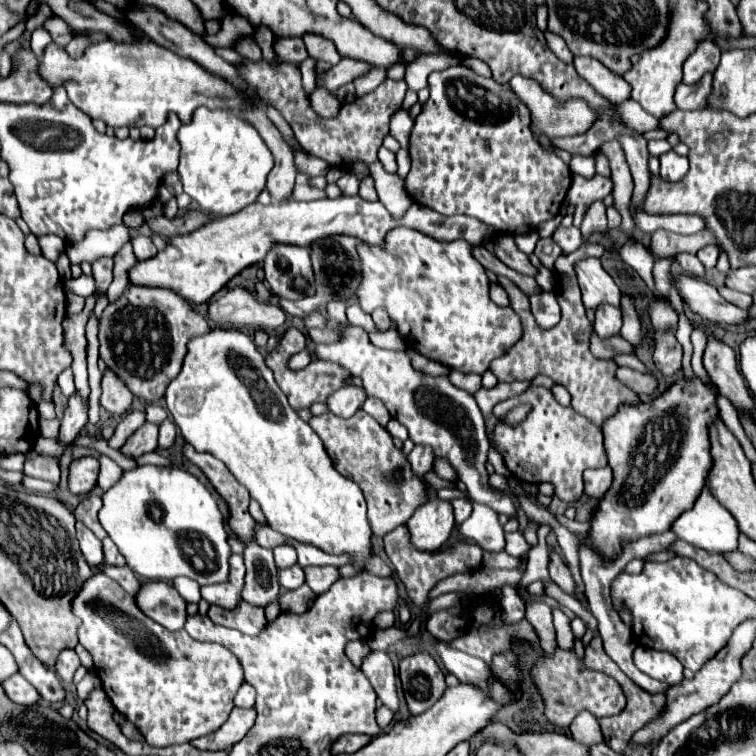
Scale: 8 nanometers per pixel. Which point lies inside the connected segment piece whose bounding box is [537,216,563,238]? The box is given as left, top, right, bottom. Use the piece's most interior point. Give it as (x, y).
(547, 228)

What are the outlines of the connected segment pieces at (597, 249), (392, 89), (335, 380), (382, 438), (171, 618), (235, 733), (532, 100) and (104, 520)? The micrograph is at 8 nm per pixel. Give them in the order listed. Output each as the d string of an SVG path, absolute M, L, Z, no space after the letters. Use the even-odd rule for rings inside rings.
M585 244L579 250L575 250L573 254L557 258L555 270L561 272L565 278L561 278L561 282L557 284L557 290L555 290L559 306L561 306L561 322L551 330L543 330L543 328L537 326L537 322L535 322L535 318L529 310L529 298L511 280L499 276L499 284L509 294L511 308L521 318L523 336L515 342L511 352L505 352L503 356L495 358L491 362L491 368L489 368L499 378L499 382L533 380L535 376L539 376L539 372L551 372L551 374L543 374L543 376L549 376L555 384L565 386L567 392L571 394L571 408L575 412L579 412L581 416L589 418L595 426L603 426L603 422L607 418L615 416L615 412L619 412L619 406L625 406L625 404L627 406L637 406L641 402L639 396L615 376L617 364L613 360L599 360L589 350L593 328L591 328L591 322L585 316L585 308L583 308L583 302L581 302L581 292L579 292L579 286L575 282L575 264L579 260L585 260L587 256L601 258L603 252L605 250L597 244Z
M243 58L243 62L237 64L235 70L247 84L251 84L257 90L263 104L269 104L281 112L281 116L293 128L295 138L303 150L325 160L329 166L347 168L355 160L365 162L375 180L379 200L389 208L393 218L399 220L401 216L405 216L405 212L407 212L407 208L411 208L413 200L411 200L411 196L407 196L407 190L403 188L403 180L397 174L385 172L383 164L377 158L377 150L381 148L383 138L389 134L389 118L401 106L401 102L405 98L407 84L403 84L403 80L385 80L367 96L357 98L351 104L343 104L337 118L323 120L311 110L311 104L301 86L299 68L295 64L275 64L275 62L267 62L267 60L251 62L251 60Z
M289 328L281 336L279 346L265 356L265 364L273 370L275 380L279 384L279 388L283 390L283 394L287 396L287 400L289 400L289 404L291 404L293 410L303 410L303 408L309 410L311 404L315 404L315 402L323 402L325 404L327 396L331 396L339 388L345 388L345 386L351 384L349 382L351 374L343 372L343 368L339 368L339 364L331 364L331 360L315 360L313 358L307 368L303 368L303 370L291 370L289 368L289 358L293 354L301 352L305 348L305 344L307 344L307 336L301 330L297 330L297 328Z
M359 410L351 418L339 418L327 412L323 416L313 416L309 420L309 426L323 440L325 450L331 456L335 468L361 486L375 536L385 536L399 524L405 524L415 512L415 508L427 500L423 482L411 472L407 458L393 444L391 434L367 412Z
M147 582L135 594L139 610L165 626L167 630L181 630L187 620L187 602L181 594L167 582Z
M233 708L229 720L213 734L209 736L201 736L191 740L191 744L199 750L227 750L231 748L231 744L237 744L247 730L253 726L255 722L255 710L243 710L243 708Z
M513 76L509 86L519 96L519 100L523 100L523 104L527 104L527 108L531 112L531 130L537 138L547 136L549 140L553 140L553 138L583 134L583 132L587 132L587 128L591 128L593 120L597 120L597 116L599 116L599 112L595 112L595 108L591 108L589 104L583 104L583 100L569 100L567 104L563 104L563 100L555 100L555 96L551 96L551 94L543 92L543 88L539 88L537 80L531 80L525 76Z
M137 466L123 472L121 480L103 494L99 522L125 556L127 566L145 580L173 580L177 576L187 576L201 586L227 580L227 558L231 550L227 544L223 514L209 490L185 470ZM183 532L195 532L207 538L213 546L213 556L205 556L205 552L199 554L197 550L187 552L187 548L183 552Z

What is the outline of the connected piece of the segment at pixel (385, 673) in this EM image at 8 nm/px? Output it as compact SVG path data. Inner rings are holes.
M371 652L361 666L361 672L369 678L377 700L389 710L399 710L399 696L395 688L395 670L387 652Z

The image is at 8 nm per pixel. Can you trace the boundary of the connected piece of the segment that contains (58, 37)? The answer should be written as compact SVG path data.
M59 16L49 18L49 20L45 22L45 28L51 32L51 36L53 36L53 40L55 40L57 44L63 46L63 44L69 44L69 42L71 42L71 30L69 30L67 22L61 20Z

